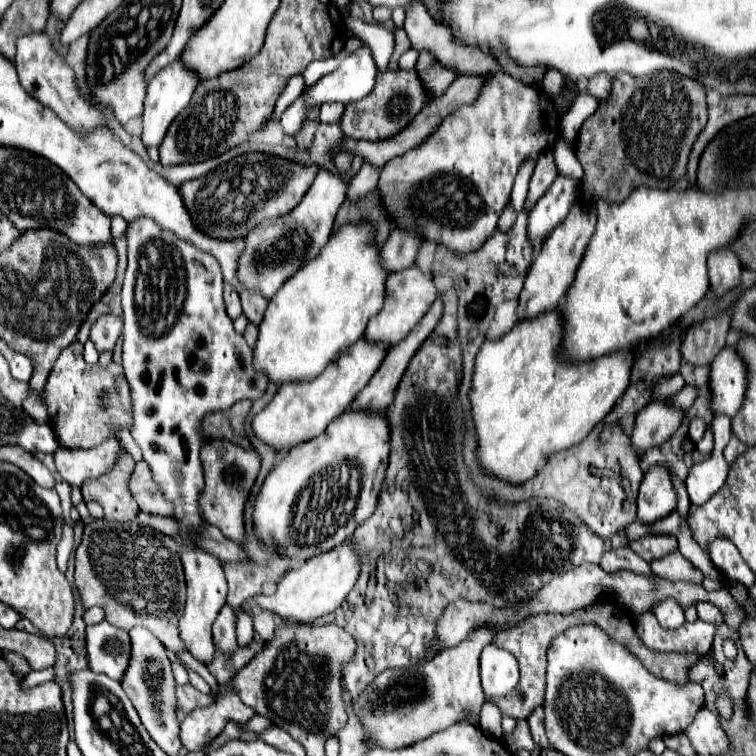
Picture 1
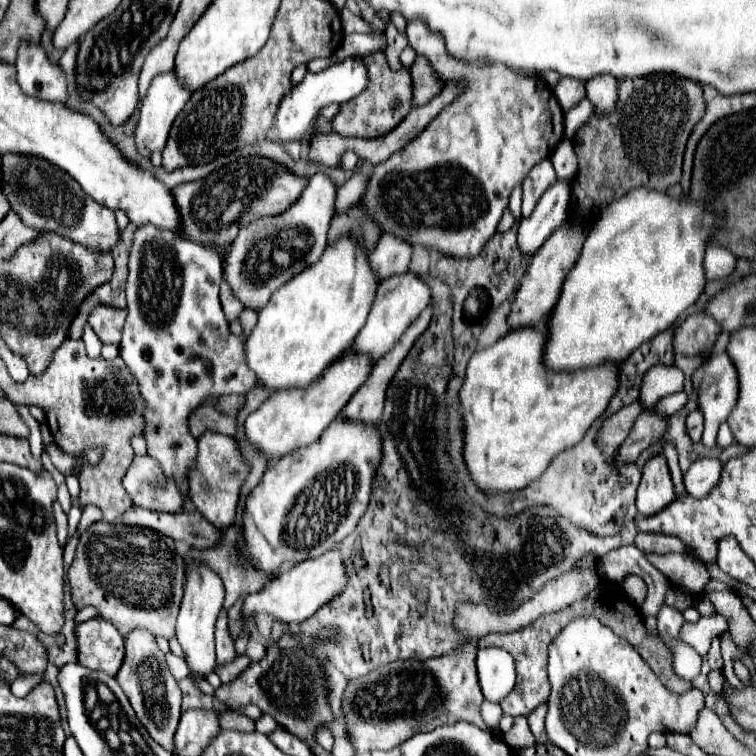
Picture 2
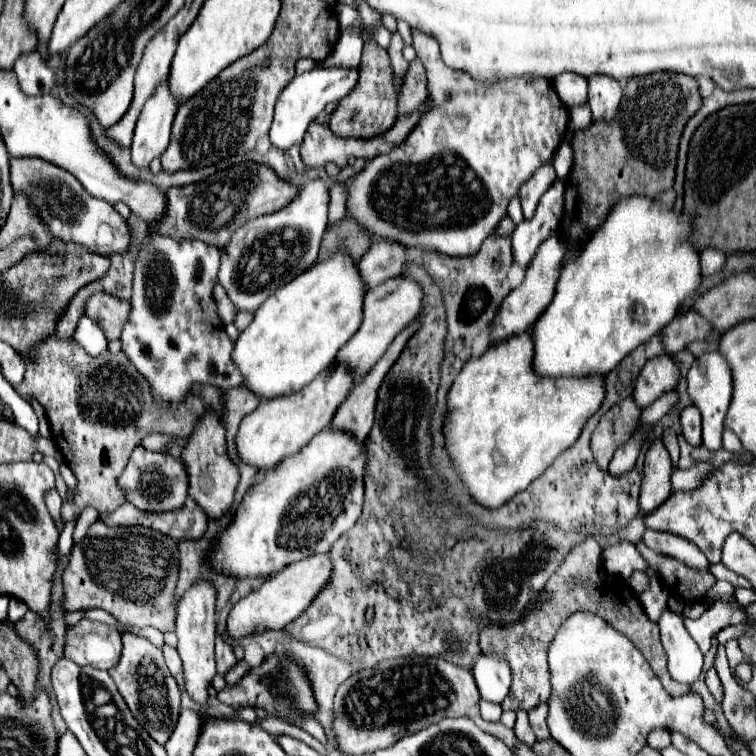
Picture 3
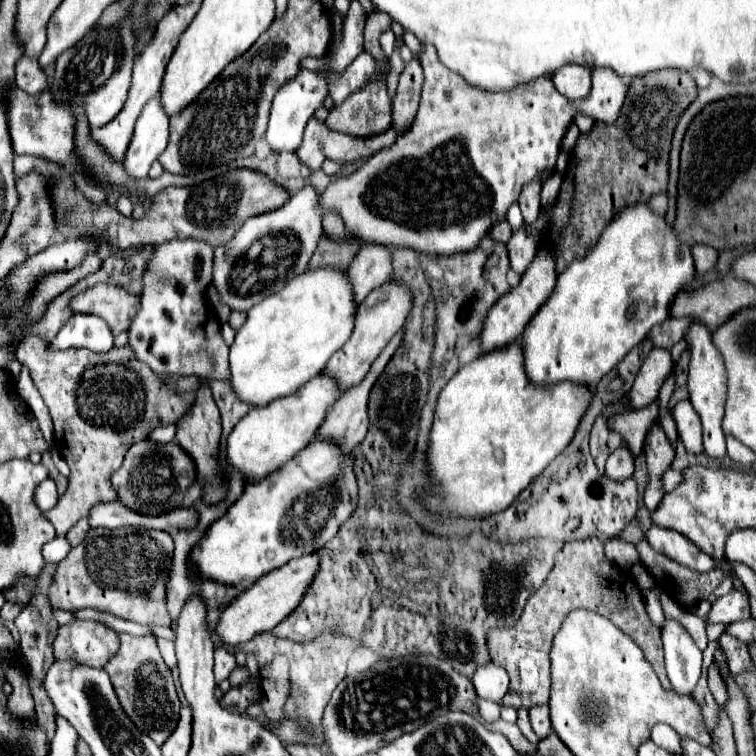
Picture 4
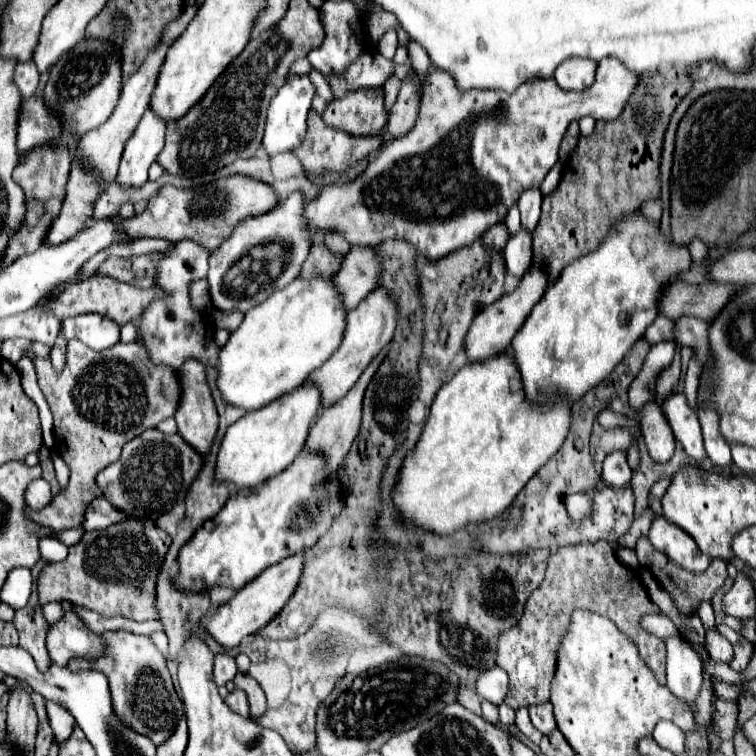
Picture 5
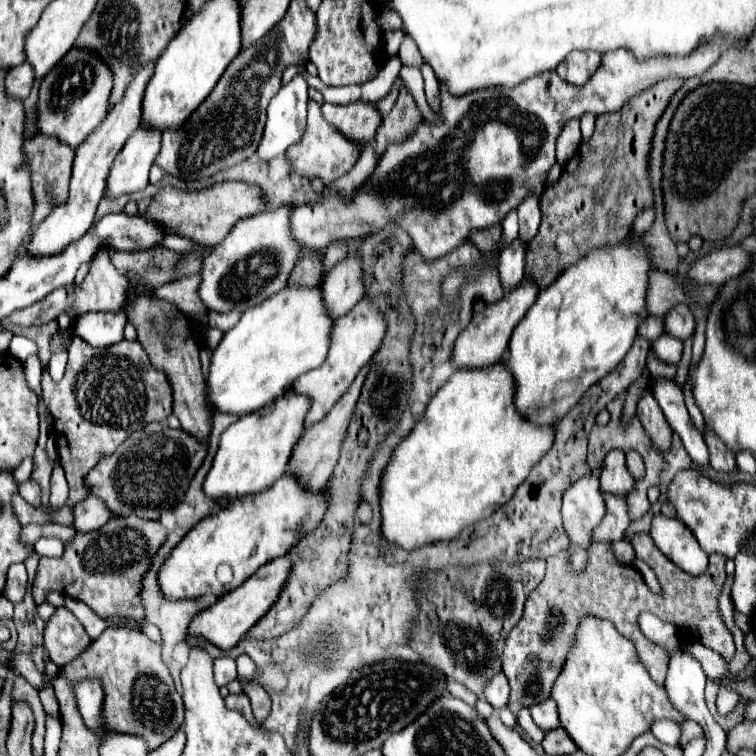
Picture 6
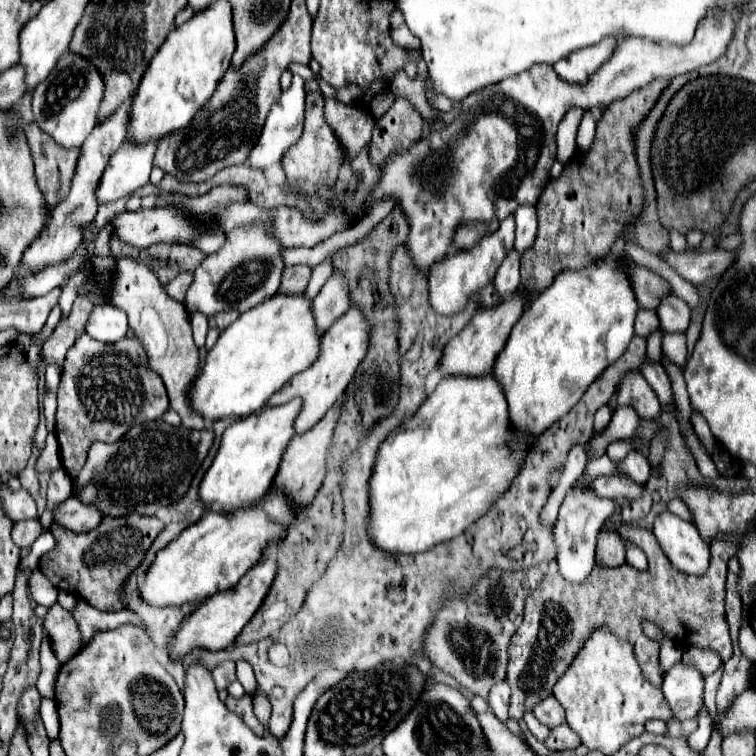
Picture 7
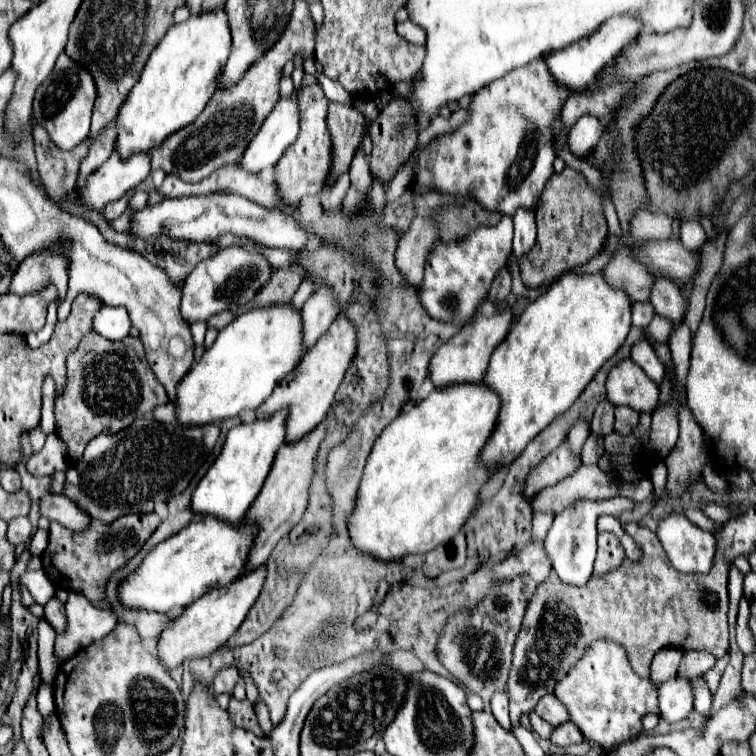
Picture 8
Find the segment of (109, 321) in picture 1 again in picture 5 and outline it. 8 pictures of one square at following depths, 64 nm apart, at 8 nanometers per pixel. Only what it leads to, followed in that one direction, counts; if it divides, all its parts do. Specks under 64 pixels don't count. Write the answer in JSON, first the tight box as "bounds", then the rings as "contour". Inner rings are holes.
{"bounds":[48,276,158,326],"contour":[[[92,276],[86,282],[80,284],[70,284],[54,302],[48,304],[48,310],[60,320],[60,318],[68,318],[68,316],[78,316],[78,314],[88,314],[88,312],[96,312],[102,316],[108,316],[110,320],[116,320],[116,324],[124,326],[126,322],[136,320],[142,310],[150,304],[150,300],[154,300],[154,296],[158,298],[158,290],[150,290],[150,288],[134,288],[122,282],[112,280],[110,276]]]}

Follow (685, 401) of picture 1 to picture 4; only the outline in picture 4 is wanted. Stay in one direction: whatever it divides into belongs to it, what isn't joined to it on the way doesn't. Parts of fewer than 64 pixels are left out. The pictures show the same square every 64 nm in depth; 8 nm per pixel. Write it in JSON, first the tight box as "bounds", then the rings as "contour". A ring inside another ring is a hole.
{"bounds":[608,402,660,456],"contour":[[[652,402],[642,410],[632,410],[632,412],[609,418],[608,427],[620,433],[625,438],[630,451],[634,452],[634,456],[638,456],[644,444],[646,428],[658,420],[658,414],[660,414],[660,406],[658,402]]]}

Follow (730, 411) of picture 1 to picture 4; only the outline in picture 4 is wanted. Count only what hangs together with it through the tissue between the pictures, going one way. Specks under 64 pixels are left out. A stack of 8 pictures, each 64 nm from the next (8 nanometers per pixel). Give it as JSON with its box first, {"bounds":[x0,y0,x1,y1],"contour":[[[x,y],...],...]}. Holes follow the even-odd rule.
{"bounds":[688,324,726,458],"contour":[[[694,324],[688,332],[690,342],[690,372],[688,372],[688,392],[690,392],[690,402],[694,410],[702,418],[702,428],[704,428],[704,452],[714,458],[726,456],[726,442],[724,442],[724,432],[722,432],[722,416],[724,416],[724,398],[726,398],[726,368],[722,362],[720,352],[714,348],[710,334],[706,326]]]}

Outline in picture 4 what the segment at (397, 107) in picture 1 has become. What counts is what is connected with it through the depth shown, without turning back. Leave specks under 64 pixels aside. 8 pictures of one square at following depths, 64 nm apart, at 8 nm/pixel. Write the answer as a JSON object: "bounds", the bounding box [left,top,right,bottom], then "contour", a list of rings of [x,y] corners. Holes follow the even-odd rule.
{"bounds":[326,11,392,136],"contour":[[[374,11],[374,13],[366,17],[364,27],[364,50],[368,54],[372,54],[372,58],[378,62],[378,64],[384,64],[388,62],[386,54],[382,52],[380,48],[380,35],[390,28],[392,19],[388,14],[380,11]],[[386,78],[372,80],[354,94],[350,94],[340,106],[334,106],[328,114],[326,126],[330,130],[350,134],[350,136],[376,136],[380,132],[386,132],[392,126],[392,98],[386,90]]]}

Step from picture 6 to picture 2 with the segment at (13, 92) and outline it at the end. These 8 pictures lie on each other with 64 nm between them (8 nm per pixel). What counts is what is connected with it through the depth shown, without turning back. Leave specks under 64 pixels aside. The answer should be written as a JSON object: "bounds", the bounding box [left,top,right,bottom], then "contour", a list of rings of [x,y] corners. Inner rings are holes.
{"bounds":[16,40,70,108],"contour":[[[26,40],[20,42],[16,70],[18,84],[28,96],[36,96],[48,102],[60,102],[62,106],[70,108],[66,74],[60,68],[60,64],[48,58],[40,42],[38,44],[30,44]]]}

